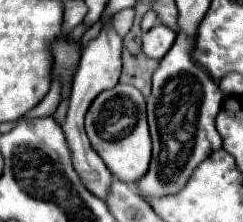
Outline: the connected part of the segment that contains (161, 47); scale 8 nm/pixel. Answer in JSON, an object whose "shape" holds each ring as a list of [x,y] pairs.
{"shape":[[[158,23],[156,27],[152,27],[152,29],[150,29],[148,33],[144,33],[144,37],[142,37],[144,53],[146,53],[148,57],[152,57],[152,59],[162,59],[162,57],[170,51],[174,39],[176,39],[176,33],[174,33],[170,27]]]}

